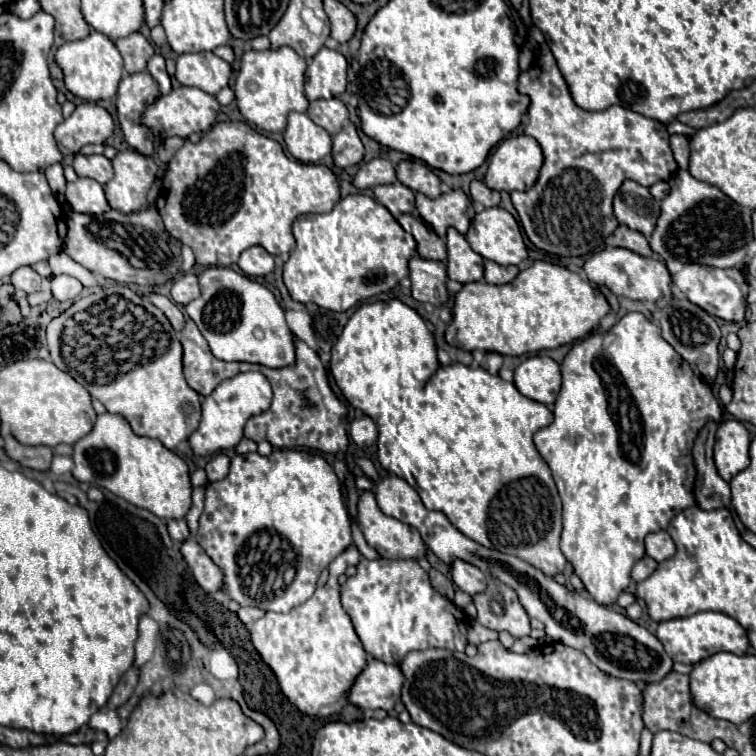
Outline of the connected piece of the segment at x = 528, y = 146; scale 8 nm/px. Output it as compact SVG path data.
M532 136L506 138L492 152L484 182L492 190L528 190L538 180L542 162L542 148Z

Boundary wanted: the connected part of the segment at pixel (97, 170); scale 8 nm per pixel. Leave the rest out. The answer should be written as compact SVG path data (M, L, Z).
M78 154L74 158L72 166L74 166L74 170L76 170L78 176L94 178L100 184L106 184L112 178L112 174L114 174L112 162L106 156L96 156L96 154L94 156L82 156L82 154Z

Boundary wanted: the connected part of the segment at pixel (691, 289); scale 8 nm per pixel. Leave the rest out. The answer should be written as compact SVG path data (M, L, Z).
M684 264L684 268L674 276L674 284L692 304L698 304L708 314L718 316L718 318L728 320L728 322L742 322L744 320L748 284L746 284L740 270L736 270L736 268L716 270L716 268L708 268L708 266Z

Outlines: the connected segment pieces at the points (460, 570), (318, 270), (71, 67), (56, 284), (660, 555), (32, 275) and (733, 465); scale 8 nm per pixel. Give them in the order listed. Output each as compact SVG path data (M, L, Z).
M452 560L450 570L452 570L452 580L454 580L454 584L456 584L460 590L468 592L470 596L474 596L474 594L478 594L480 590L484 590L486 578L484 578L484 574L482 574L476 566L472 566L472 564L464 562L464 560Z
M350 194L342 198L328 214L304 214L294 222L296 248L284 264L284 284L290 296L302 304L316 304L326 310L346 312L358 302L376 294L392 290L408 276L408 262L416 252L416 240L408 234L384 206L364 194Z
M96 30L90 32L90 36L84 40L64 44L56 52L56 62L60 64L60 68L66 74L66 78L64 78L66 88L74 96L88 100L88 102L100 102L100 100L112 98L118 90L118 82L120 82L122 72L124 72L124 62L122 62L118 48L114 46L114 42Z
M54 276L50 288L52 288L52 294L56 300L66 302L66 300L74 300L82 292L84 286L72 276Z
M654 532L646 536L646 554L652 556L656 562L664 562L664 558L672 558L676 546L666 532Z
M20 266L18 270L14 270L14 272L12 272L10 282L12 282L12 286L14 286L14 288L20 288L20 290L24 290L24 292L32 294L32 292L40 290L42 278L40 278L40 274L38 274L32 266Z
M728 420L720 424L714 444L714 464L722 480L730 482L732 476L748 466L748 446L750 434L742 422Z

